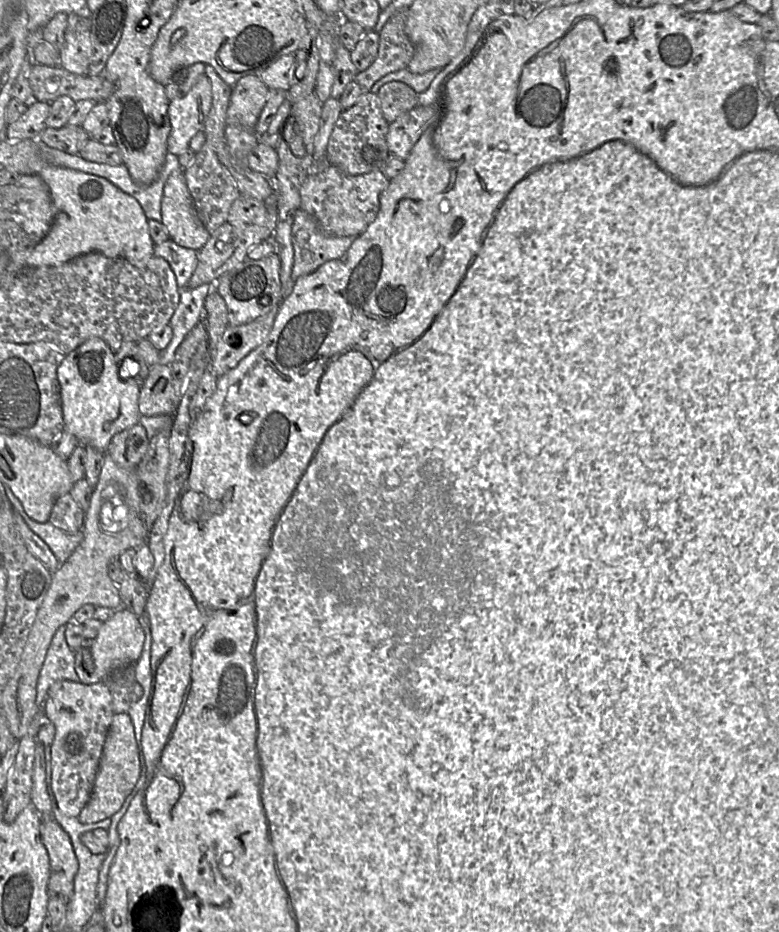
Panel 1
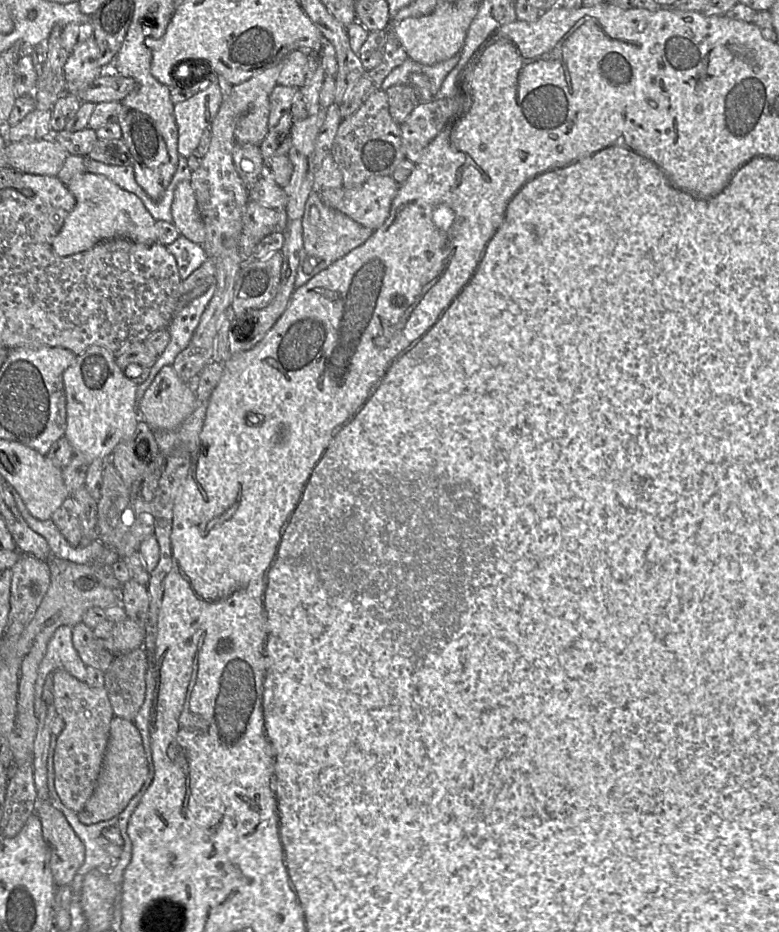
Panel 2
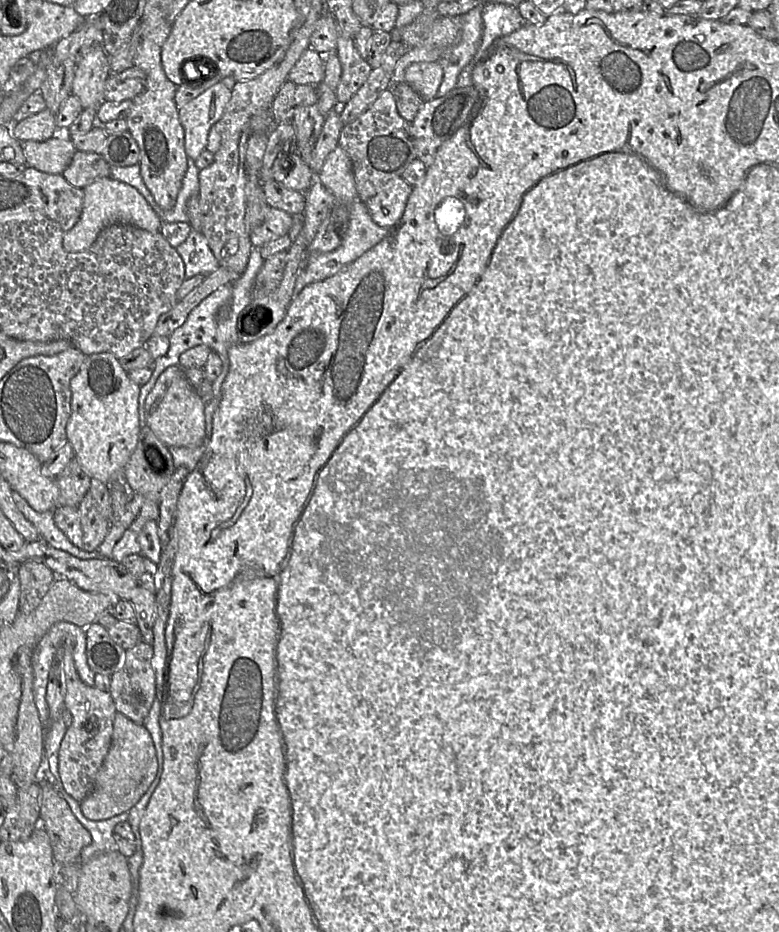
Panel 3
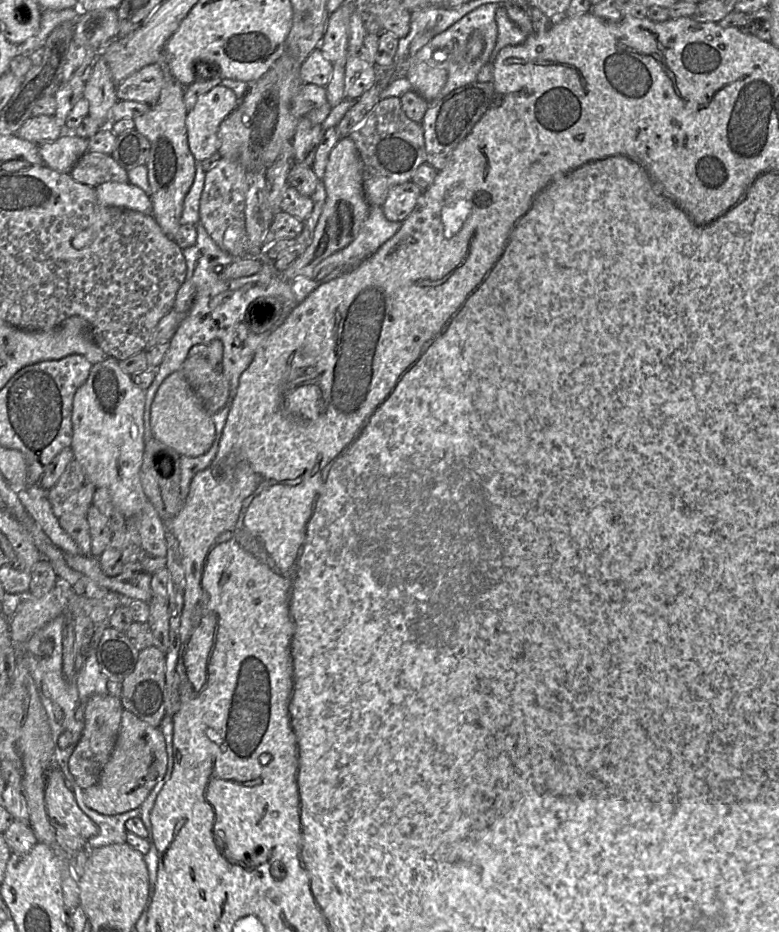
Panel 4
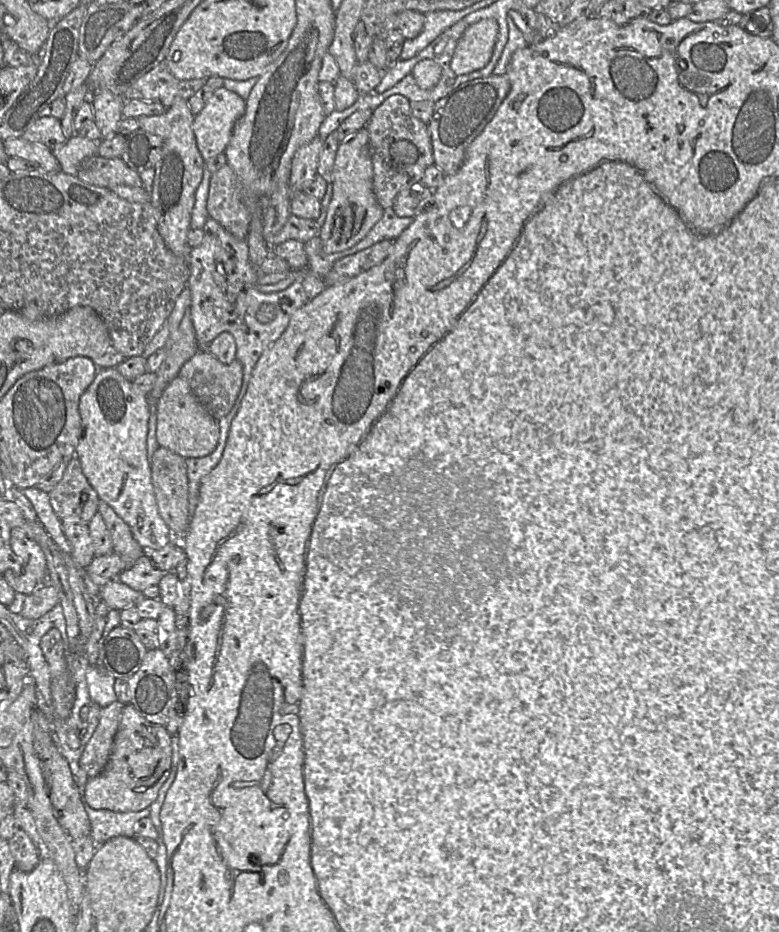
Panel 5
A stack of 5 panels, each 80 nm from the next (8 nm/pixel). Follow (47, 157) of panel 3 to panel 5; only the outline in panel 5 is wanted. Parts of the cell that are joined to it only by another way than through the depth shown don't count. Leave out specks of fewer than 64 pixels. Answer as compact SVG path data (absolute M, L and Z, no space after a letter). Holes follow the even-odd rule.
M73 135L51 151L60 164L60 171L76 176L81 164L87 158L97 155L98 142Z

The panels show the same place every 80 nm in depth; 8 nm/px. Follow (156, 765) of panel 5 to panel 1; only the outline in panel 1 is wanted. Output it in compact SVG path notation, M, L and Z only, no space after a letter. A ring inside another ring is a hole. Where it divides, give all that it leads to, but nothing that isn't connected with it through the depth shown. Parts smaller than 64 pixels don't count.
M115 714L103 747L91 797L78 816L83 824L94 824L111 818L131 793L145 785L146 766L128 714Z

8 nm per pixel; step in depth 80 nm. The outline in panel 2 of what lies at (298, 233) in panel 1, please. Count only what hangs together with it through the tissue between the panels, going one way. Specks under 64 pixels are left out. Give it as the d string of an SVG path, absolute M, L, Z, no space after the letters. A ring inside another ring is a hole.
M313 190L306 202L302 218L303 248L295 279L295 289L307 283L311 278L326 269L350 251L362 245L372 234L369 229L347 215L326 206L318 190Z

